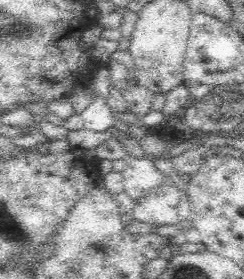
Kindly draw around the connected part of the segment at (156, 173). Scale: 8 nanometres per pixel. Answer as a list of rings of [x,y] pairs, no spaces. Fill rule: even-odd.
[[[149,157],[128,158],[123,169],[122,177],[124,193],[135,202],[147,196],[151,189],[164,183],[167,176],[160,171],[154,161]]]

